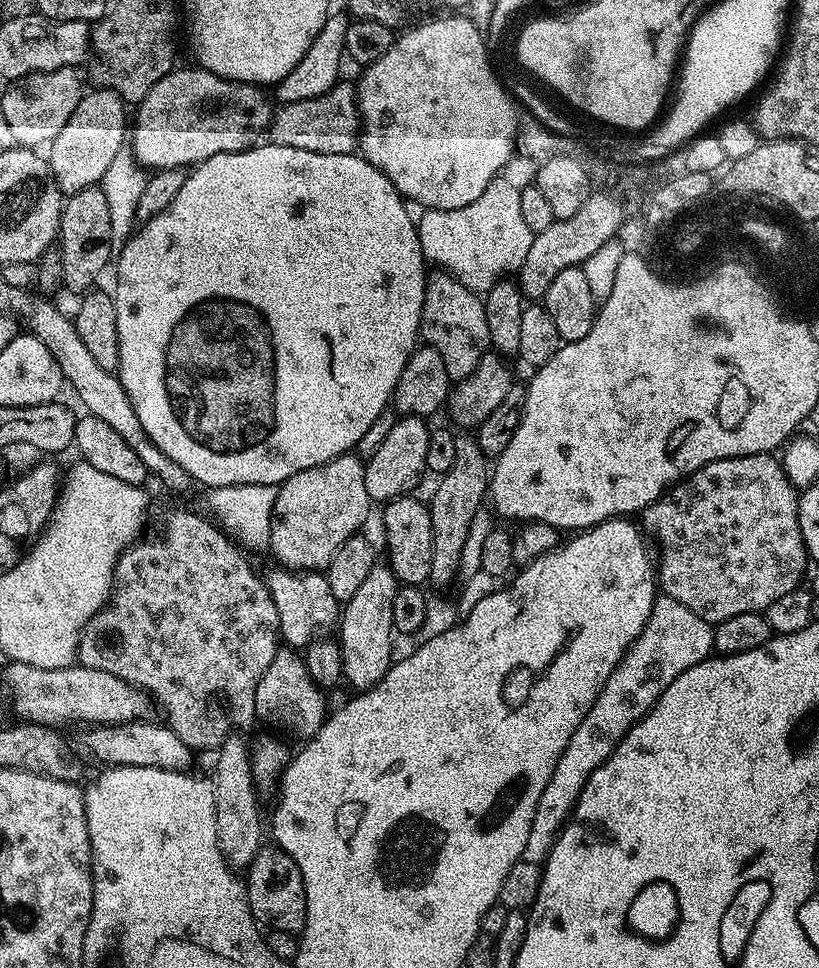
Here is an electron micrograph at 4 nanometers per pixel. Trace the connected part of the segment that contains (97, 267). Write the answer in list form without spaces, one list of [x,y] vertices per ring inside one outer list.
[[[98,186],[78,190],[65,199],[64,209],[60,211],[58,255],[63,287],[68,287],[72,292],[80,292],[79,294],[87,293],[95,285],[92,283],[103,274],[104,267],[113,263],[109,204]]]

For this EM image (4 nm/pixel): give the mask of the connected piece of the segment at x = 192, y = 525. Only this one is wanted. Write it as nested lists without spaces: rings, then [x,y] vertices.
[[[168,512],[164,516],[164,525],[161,526],[156,540],[141,539],[129,546],[116,563],[112,595],[103,610],[94,614],[94,618],[90,618],[90,622],[80,633],[80,645],[76,648],[79,667],[106,670],[106,674],[114,674],[114,678],[120,678],[122,682],[147,692],[158,705],[159,711],[161,708],[168,715],[168,727],[173,728],[178,738],[182,738],[182,742],[186,742],[186,746],[190,746],[197,753],[208,752],[211,748],[212,751],[219,749],[226,737],[233,735],[237,730],[244,730],[240,728],[248,728],[254,724],[254,694],[258,690],[258,682],[262,682],[262,674],[266,674],[270,662],[274,662],[278,645],[281,643],[278,606],[274,606],[274,598],[270,594],[265,577],[259,576],[252,569],[251,562],[240,553],[241,545],[227,531],[221,530],[211,519],[208,520],[203,520],[196,512]]]

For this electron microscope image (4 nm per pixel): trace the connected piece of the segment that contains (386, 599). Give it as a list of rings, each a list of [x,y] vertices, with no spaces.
[[[378,562],[362,581],[362,587],[343,605],[338,621],[338,639],[342,650],[344,680],[352,683],[356,690],[373,688],[388,673],[394,660],[392,636],[394,637],[394,598],[402,585],[387,563]]]

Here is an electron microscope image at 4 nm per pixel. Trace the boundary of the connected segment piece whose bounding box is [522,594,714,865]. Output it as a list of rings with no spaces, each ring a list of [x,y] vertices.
[[[663,594],[657,595],[650,618],[646,626],[642,626],[642,634],[638,634],[635,642],[624,651],[622,662],[618,662],[614,674],[606,678],[602,694],[598,694],[586,718],[578,722],[578,730],[574,730],[570,742],[566,742],[566,750],[562,750],[562,758],[558,758],[558,766],[554,766],[554,774],[550,774],[550,782],[546,782],[546,790],[542,790],[534,822],[530,822],[523,860],[543,865],[548,859],[556,835],[568,823],[572,809],[594,770],[610,758],[620,739],[656,705],[662,690],[666,690],[678,674],[713,655],[712,629],[713,625],[698,618],[698,614],[682,606],[682,602],[674,602],[674,598]]]

